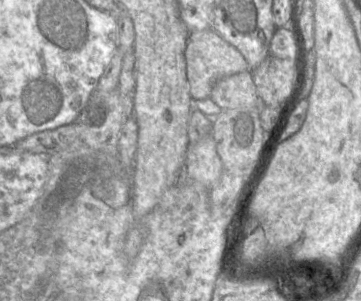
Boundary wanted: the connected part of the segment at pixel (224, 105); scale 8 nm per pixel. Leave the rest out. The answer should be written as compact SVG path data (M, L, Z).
M251 70L220 78L212 88L210 99L221 109L260 106L260 98Z

